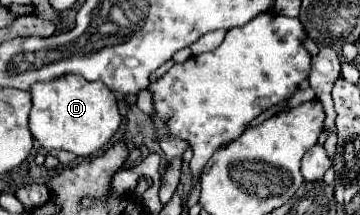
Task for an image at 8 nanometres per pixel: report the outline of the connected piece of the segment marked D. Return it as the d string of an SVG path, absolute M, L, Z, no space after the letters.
M65 74L51 82L37 82L31 94L33 108L29 128L33 138L49 152L67 150L79 158L89 158L115 136L123 122L113 92L103 82L89 82L77 74Z

